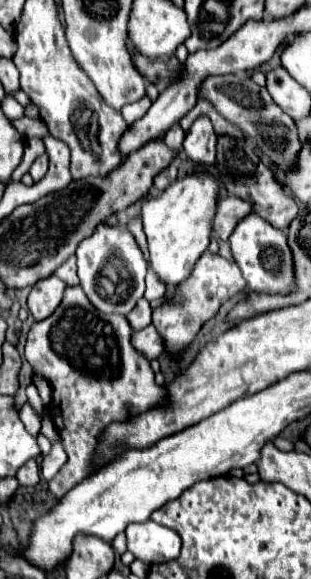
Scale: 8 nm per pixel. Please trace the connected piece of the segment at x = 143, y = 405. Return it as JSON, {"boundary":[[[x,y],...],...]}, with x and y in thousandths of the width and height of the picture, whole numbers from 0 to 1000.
{"boundary":[[[222,494],[209,501],[203,522],[190,532],[145,553],[113,556],[93,570],[93,584],[80,594],[80,618],[106,632],[113,642],[132,642],[138,649],[158,653],[170,667],[170,694],[164,694],[164,722],[177,729],[183,746],[203,756],[203,774],[222,788],[215,801],[190,812],[190,819],[158,832],[158,846],[196,860],[222,843],[254,836],[286,822],[286,805],[293,805],[293,788],[312,770],[312,753],[325,743],[370,729],[370,725],[408,725],[428,715],[466,712],[531,691],[531,674],[518,667],[479,663],[486,649],[486,632],[453,608],[441,608],[421,594],[428,584],[428,566],[408,556],[402,546],[344,546],[331,539],[312,539],[299,525],[273,515],[254,494]]]}

